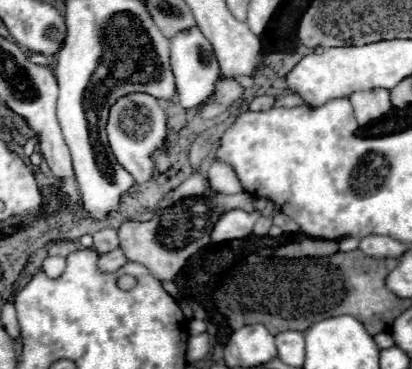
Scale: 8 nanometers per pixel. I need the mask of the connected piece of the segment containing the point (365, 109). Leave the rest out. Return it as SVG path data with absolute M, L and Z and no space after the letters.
M370 89L370 91L358 91L350 95L356 121L360 125L366 125L382 115L386 115L392 109L390 103L390 91L388 89Z

